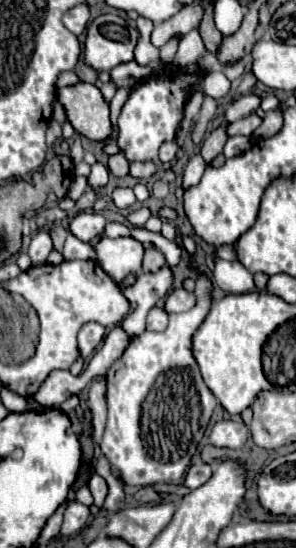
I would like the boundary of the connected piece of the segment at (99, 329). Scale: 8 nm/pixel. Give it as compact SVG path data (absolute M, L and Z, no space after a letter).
M85 323L79 331L79 353L83 359L87 359L95 347L101 343L105 337L105 327L99 323Z

